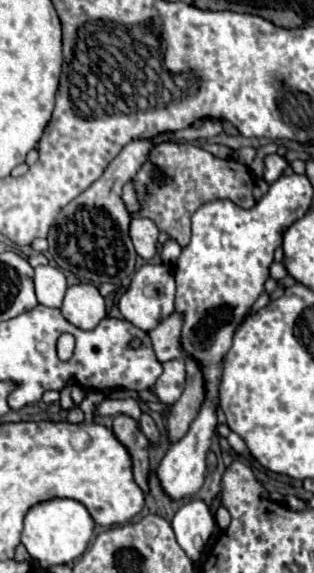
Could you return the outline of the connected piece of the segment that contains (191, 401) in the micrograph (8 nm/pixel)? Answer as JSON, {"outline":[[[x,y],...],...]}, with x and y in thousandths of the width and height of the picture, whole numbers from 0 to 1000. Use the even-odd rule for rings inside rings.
{"outline":[[[592,625],[592,674],[573,698],[541,712],[541,726],[529,740],[541,771],[573,768],[599,754],[599,743],[624,729],[643,698],[650,698],[643,649],[611,625]]]}

